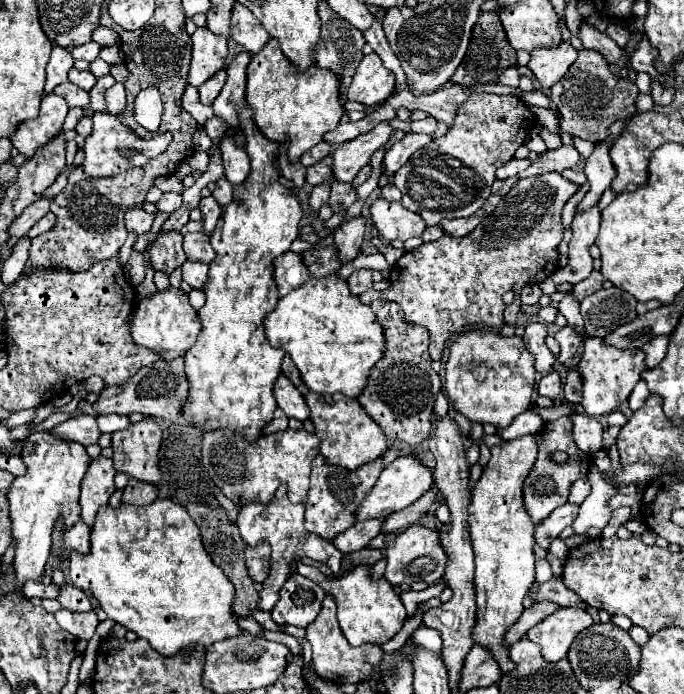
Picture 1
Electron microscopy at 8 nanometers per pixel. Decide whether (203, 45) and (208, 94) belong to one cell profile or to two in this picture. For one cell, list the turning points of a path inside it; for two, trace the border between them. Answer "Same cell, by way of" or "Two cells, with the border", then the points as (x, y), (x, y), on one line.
Two cells, with the border (198, 87), (201, 86), (201, 84), (204, 84), (207, 80), (209, 80), (211, 76), (214, 76), (219, 70), (225, 69)

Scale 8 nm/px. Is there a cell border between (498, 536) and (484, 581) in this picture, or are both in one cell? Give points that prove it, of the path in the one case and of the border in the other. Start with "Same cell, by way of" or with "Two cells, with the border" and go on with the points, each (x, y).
Same cell, by way of (485, 536)

